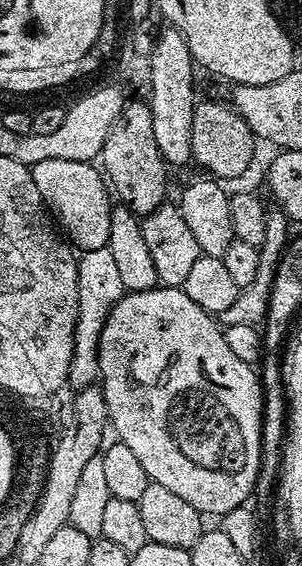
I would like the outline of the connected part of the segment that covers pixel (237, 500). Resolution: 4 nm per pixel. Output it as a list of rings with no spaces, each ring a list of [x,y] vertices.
[[[155,287],[139,293],[127,292],[118,300],[116,307],[106,317],[106,322],[98,344],[98,377],[102,398],[106,401],[106,416],[109,424],[118,434],[117,440],[133,451],[136,459],[144,466],[147,478],[160,487],[168,487],[168,491],[180,495],[187,503],[192,503],[203,515],[215,513],[221,515],[232,511],[232,507],[245,505],[255,492],[258,481],[258,469],[261,467],[262,453],[262,407],[264,404],[264,385],[256,372],[255,366],[236,359],[235,353],[224,343],[223,326],[204,307],[196,307],[188,295],[180,287]]]

